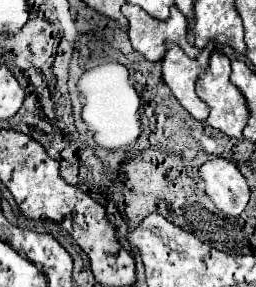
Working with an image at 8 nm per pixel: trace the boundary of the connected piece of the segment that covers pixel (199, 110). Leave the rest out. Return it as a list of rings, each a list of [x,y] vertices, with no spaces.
[[[169,44],[165,58],[161,60],[163,66],[163,80],[171,88],[173,96],[179,100],[179,104],[195,118],[195,120],[207,120],[209,106],[199,100],[195,94],[195,82],[197,78],[209,68],[209,56],[213,52],[215,44],[205,48],[199,58],[189,58],[177,44]]]

